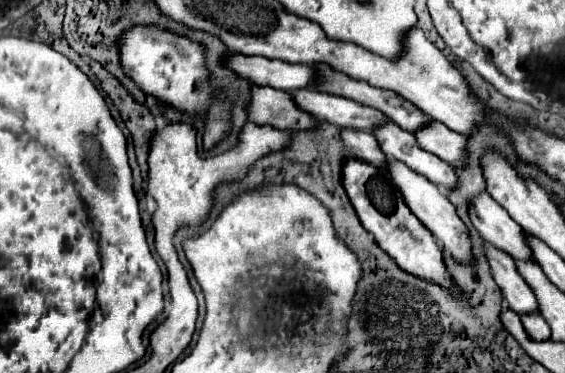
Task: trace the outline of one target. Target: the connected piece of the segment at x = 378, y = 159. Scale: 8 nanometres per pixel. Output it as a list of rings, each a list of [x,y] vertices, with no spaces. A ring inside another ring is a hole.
[[[343,130],[341,138],[353,158],[373,166],[387,166],[389,158],[383,154],[383,150],[379,150],[379,142],[373,134],[363,130]]]

